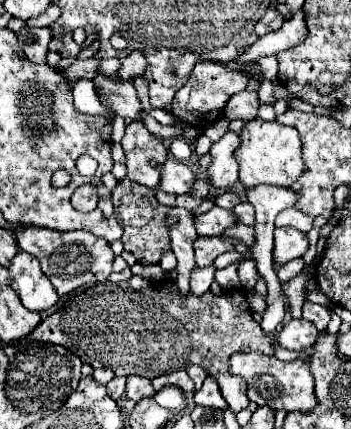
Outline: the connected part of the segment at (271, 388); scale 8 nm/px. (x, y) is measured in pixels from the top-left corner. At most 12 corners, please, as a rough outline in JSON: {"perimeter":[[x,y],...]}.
{"perimeter":[[235,353],[229,371],[273,411],[317,405],[307,361]]}

